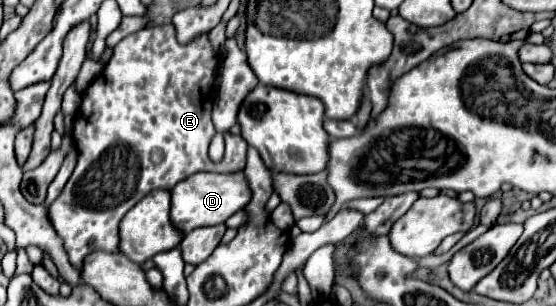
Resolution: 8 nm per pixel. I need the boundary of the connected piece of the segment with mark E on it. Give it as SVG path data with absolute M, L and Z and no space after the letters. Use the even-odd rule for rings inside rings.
M161 25L161 27L145 27L137 33L127 35L123 41L119 41L113 49L113 57L107 63L105 71L89 85L89 89L83 95L83 103L79 109L79 115L75 117L75 129L73 129L73 139L77 143L77 167L73 171L73 175L69 177L65 189L61 191L61 195L47 207L47 217L55 229L55 233L63 239L63 249L69 255L69 261L75 265L75 269L81 269L83 257L87 257L87 253L91 251L117 251L119 247L119 221L125 217L125 213L139 203L139 199L143 199L147 193L151 193L153 189L167 189L171 191L179 181L183 181L185 177L199 173L199 171L211 171L211 173L239 173L245 169L245 157L247 157L247 143L243 141L241 135L231 135L225 133L225 155L221 161L211 161L209 159L209 145L211 139L215 135L215 125L211 121L211 107L213 107L213 87L215 87L215 73L217 73L217 59L215 53L211 49L209 37L197 37L195 41L191 41L191 45L179 45L175 39L175 27L173 25ZM153 151L161 151L163 159L159 163L151 161L151 153Z

